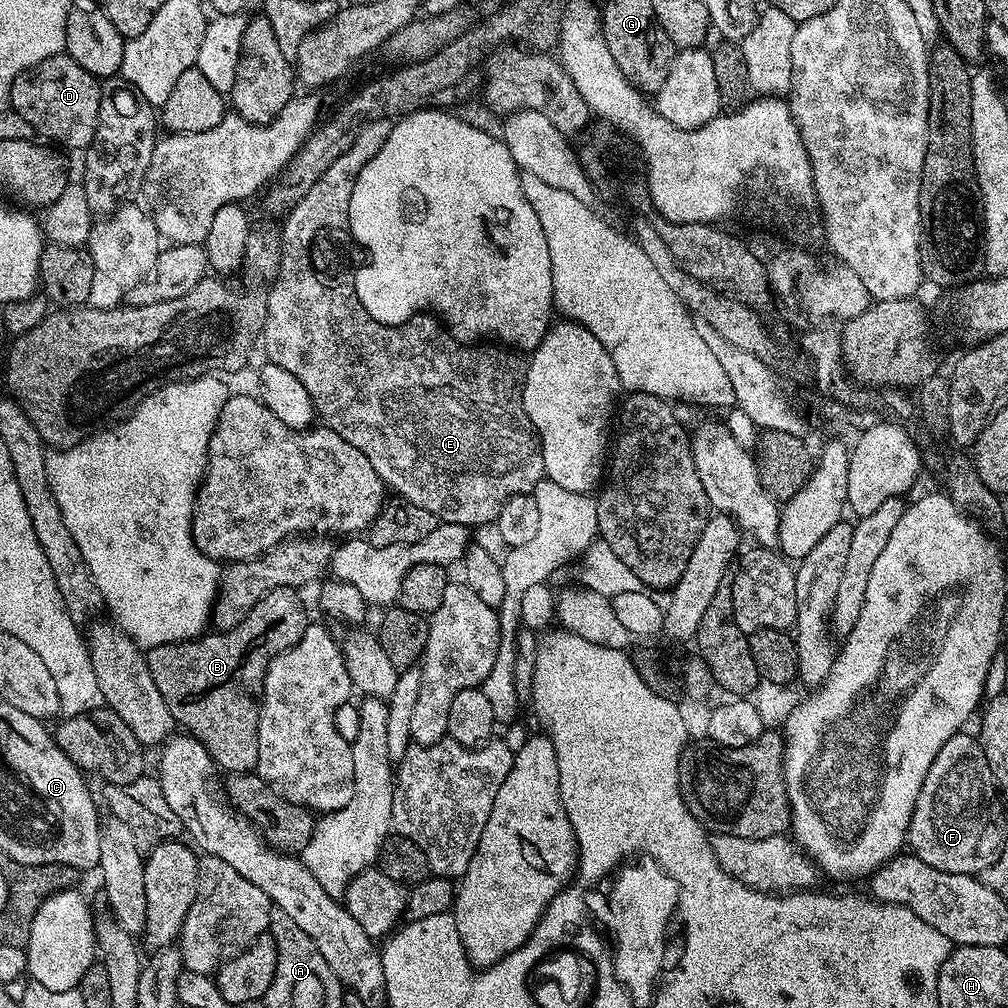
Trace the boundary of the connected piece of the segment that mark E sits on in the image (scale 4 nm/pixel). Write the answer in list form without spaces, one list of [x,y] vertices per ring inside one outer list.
[[[369,120],[354,138],[354,146],[350,146],[350,150],[346,150],[338,158],[334,158],[334,162],[330,162],[326,174],[322,174],[322,178],[318,178],[318,182],[314,182],[314,186],[310,186],[310,190],[306,190],[306,194],[302,194],[299,202],[286,213],[284,228],[282,227],[280,235],[280,269],[277,270],[277,274],[267,290],[268,313],[262,333],[262,348],[264,344],[264,352],[268,355],[267,359],[271,363],[282,366],[282,370],[290,370],[290,374],[294,374],[294,378],[298,378],[298,382],[302,382],[306,386],[319,419],[327,427],[334,429],[339,436],[346,438],[346,442],[350,442],[350,446],[358,446],[358,450],[362,450],[362,454],[366,454],[366,458],[370,458],[370,466],[374,466],[378,478],[382,478],[384,485],[391,491],[393,488],[396,491],[393,493],[399,499],[414,502],[414,506],[422,506],[422,510],[430,510],[430,514],[434,514],[437,521],[445,524],[463,524],[465,528],[472,530],[475,529],[475,524],[490,523],[491,525],[496,522],[508,499],[514,498],[515,495],[531,493],[538,481],[545,479],[544,451],[540,445],[540,436],[536,433],[536,427],[532,425],[528,415],[524,413],[525,357],[504,346],[481,346],[479,343],[460,344],[450,335],[447,327],[432,314],[411,316],[409,320],[404,322],[404,340],[398,340],[398,346],[402,346],[400,350],[386,350],[382,346],[374,346],[374,342],[370,342],[370,346],[366,346],[366,348],[360,344],[352,344],[352,340],[350,340],[350,344],[346,344],[346,340],[338,340],[338,330],[342,332],[342,328],[332,326],[334,318],[330,318],[330,314],[332,314],[330,300],[320,296],[320,286],[318,286],[318,282],[312,274],[310,262],[308,262],[308,242],[314,236],[314,230],[318,230],[322,226],[342,226],[344,224],[344,212],[350,210],[350,194],[354,190],[354,182],[358,178],[362,166],[366,166],[366,162],[370,162],[370,158],[374,158],[374,154],[378,154],[378,150],[382,150],[382,142],[386,142],[392,125],[393,121],[391,120]]]

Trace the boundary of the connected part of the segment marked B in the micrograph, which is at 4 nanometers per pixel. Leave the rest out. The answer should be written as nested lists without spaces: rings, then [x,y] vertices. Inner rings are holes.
[[[279,588],[266,598],[262,598],[238,622],[234,628],[212,630],[201,634],[194,640],[182,640],[179,644],[163,644],[147,649],[146,655],[150,666],[150,678],[162,694],[162,702],[170,706],[170,714],[187,735],[194,737],[202,746],[206,746],[208,755],[217,769],[225,773],[253,771],[258,762],[258,722],[260,721],[260,702],[264,694],[264,679],[270,662],[287,648],[292,648],[300,641],[310,616],[304,609],[304,600],[295,588]]]

